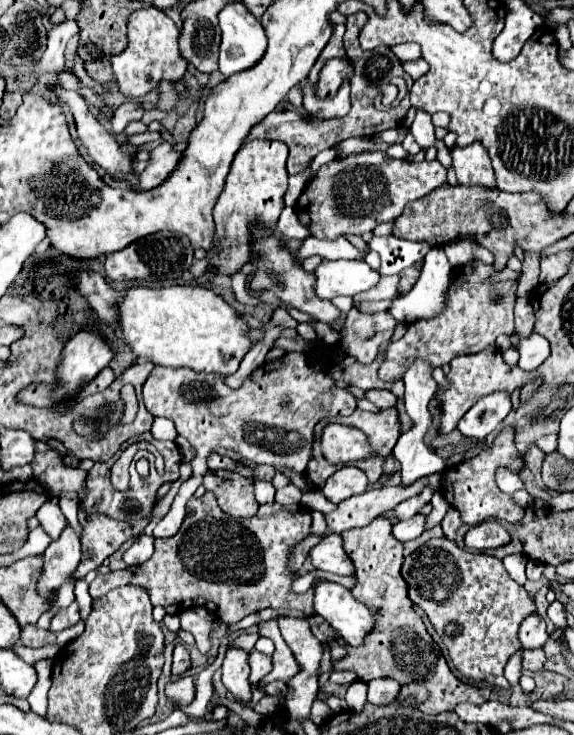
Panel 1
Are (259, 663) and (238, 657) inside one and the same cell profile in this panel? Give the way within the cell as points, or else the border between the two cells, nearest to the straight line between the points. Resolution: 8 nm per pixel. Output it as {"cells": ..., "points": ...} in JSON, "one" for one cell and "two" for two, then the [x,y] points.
{"cells":"two","points":[[250,651],[249,662],[251,672],[248,680],[251,682],[251,685],[254,688]]}

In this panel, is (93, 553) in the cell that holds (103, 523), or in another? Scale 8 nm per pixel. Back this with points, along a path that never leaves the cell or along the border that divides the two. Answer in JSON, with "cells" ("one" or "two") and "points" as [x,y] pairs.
{"cells":"one","points":[[100,538]]}

